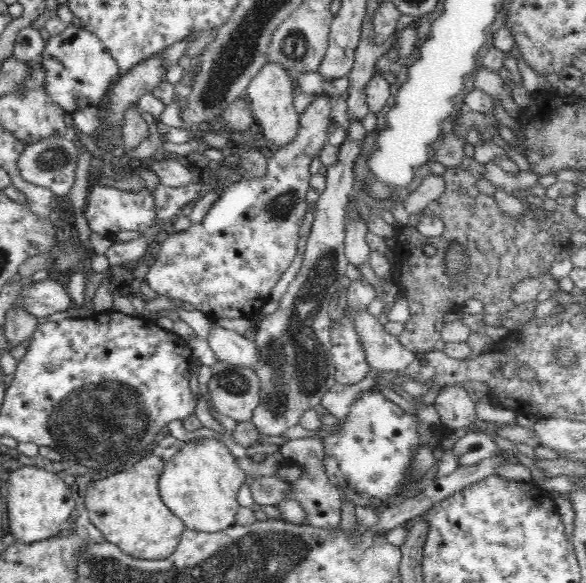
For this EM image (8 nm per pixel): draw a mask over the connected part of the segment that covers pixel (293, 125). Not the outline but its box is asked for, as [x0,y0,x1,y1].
[246,59,299,147]

